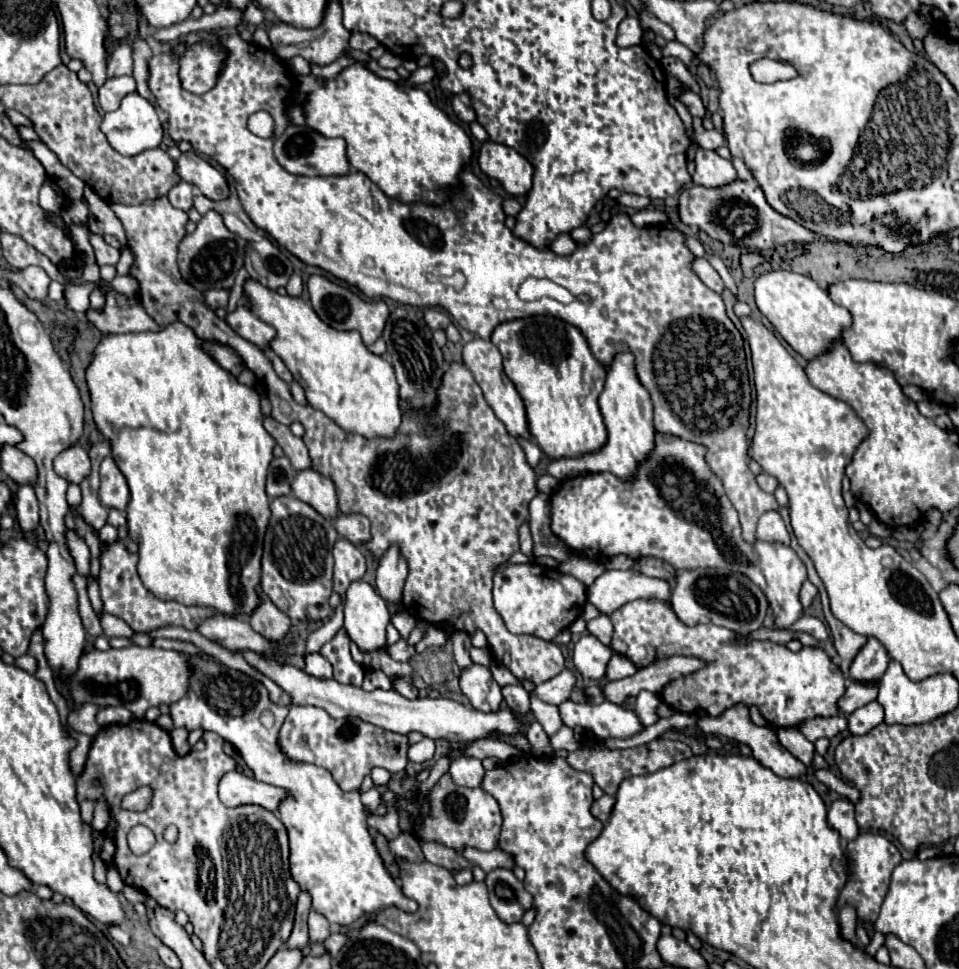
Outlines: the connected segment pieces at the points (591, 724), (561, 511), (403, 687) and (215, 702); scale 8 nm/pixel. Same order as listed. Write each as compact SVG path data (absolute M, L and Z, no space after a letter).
M564 700L560 706L562 722L570 728L582 726L590 732L594 732L598 738L632 738L644 730L644 724L640 722L638 714L634 710L620 708L618 704L604 702L598 706L592 706L588 702L572 702Z
M656 432L654 448L646 456L646 460L638 464L634 480L622 480L610 472L586 472L576 478L564 480L550 498L550 528L570 548L596 562L606 562L616 554L624 554L632 560L640 560L642 556L660 558L668 562L676 572L726 566L732 572L748 576L764 592L776 616L776 628L786 628L802 616L802 606L798 598L792 598L792 594L796 596L800 592L800 586L806 580L806 566L798 558L798 554L794 554L790 546L782 542L746 542L742 538L738 512L732 506L728 494L724 492L722 480L710 470L706 462L706 452L708 448L704 444Z
M396 678L394 680L394 690L396 692L400 692L404 698L408 698L408 700L416 700L418 698L418 690L416 690L416 686L412 686L408 680L404 680L404 678Z
M198 656L190 658L194 674L190 680L188 694L170 706L170 716L174 720L174 726L184 726L188 730L204 728L210 732L220 734L224 740L228 740L244 758L248 768L252 768L254 778L258 782L266 782L272 786L286 788L290 792L290 798L284 800L278 808L280 820L284 822L288 836L290 836L290 872L292 878L300 884L302 890L308 890L312 896L312 908L318 910L328 918L332 924L350 926L362 916L372 916L382 908L396 906L402 912L416 912L418 904L410 898L406 898L400 890L400 886L394 882L394 878L388 874L378 848L374 844L374 838L368 832L368 816L364 812L364 806L360 802L358 792L342 792L338 784L332 780L332 774L320 766L314 764L290 764L284 760L284 754L280 752L276 744L276 732L280 730L280 724L284 722L284 716L288 714L288 706L278 706L270 702L268 690L252 680L250 676L230 670L226 666L220 666L216 662L206 662Z

